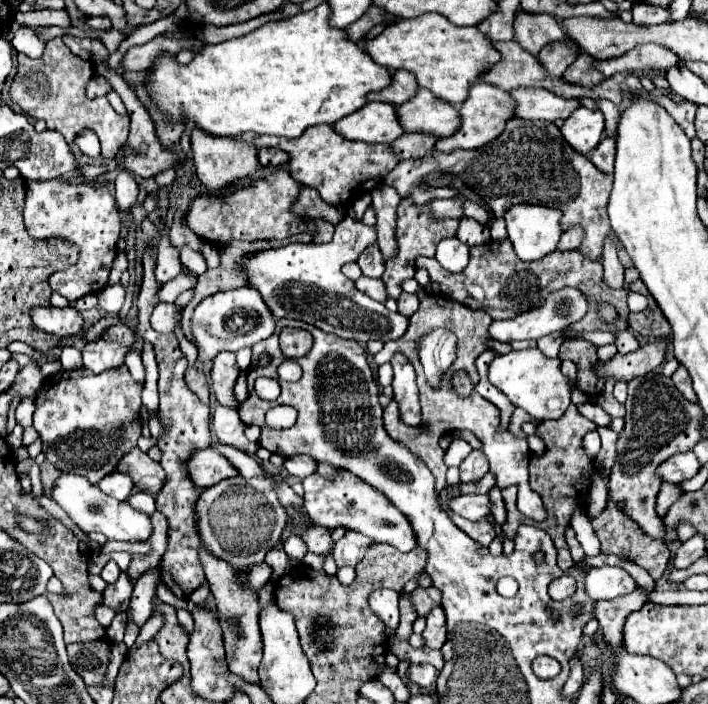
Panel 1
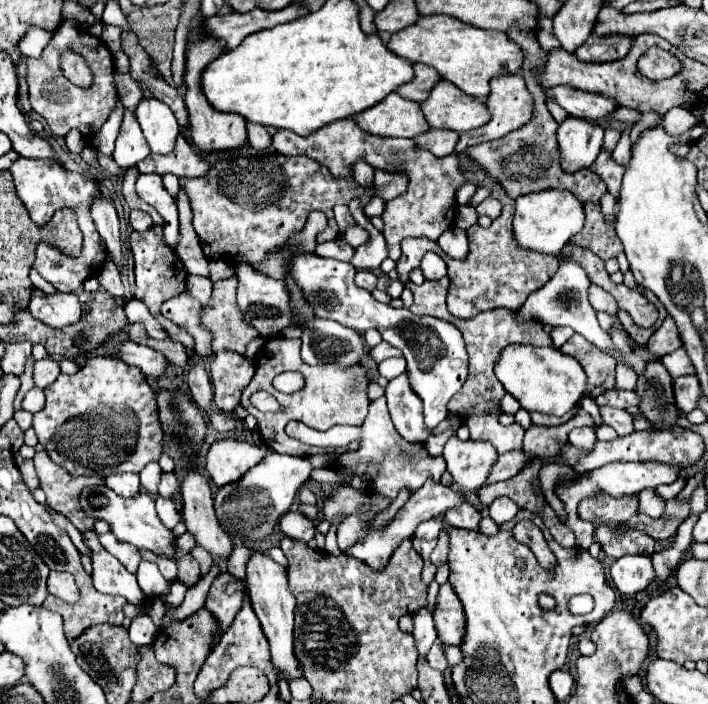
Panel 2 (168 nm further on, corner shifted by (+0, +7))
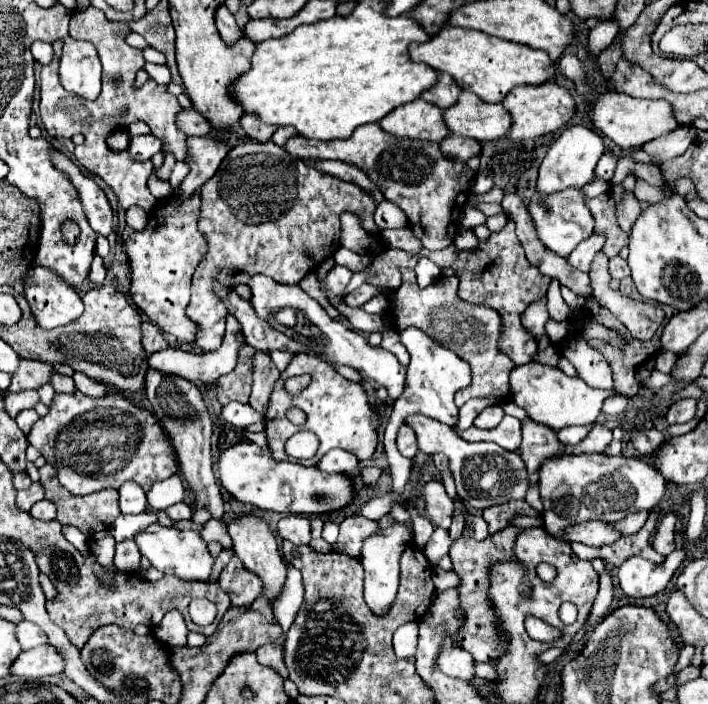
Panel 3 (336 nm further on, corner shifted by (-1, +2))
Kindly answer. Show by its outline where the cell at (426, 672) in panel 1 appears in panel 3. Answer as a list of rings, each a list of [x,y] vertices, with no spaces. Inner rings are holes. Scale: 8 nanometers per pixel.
[[[444,638],[444,650],[440,652],[438,656],[438,668],[452,676],[452,678],[460,678],[460,680],[472,680],[476,674],[474,674],[474,658],[460,650],[460,648],[454,648],[452,646],[452,638]]]

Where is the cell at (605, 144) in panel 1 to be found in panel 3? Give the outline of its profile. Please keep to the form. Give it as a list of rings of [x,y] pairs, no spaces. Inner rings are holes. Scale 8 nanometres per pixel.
[[[624,194],[622,204],[616,206],[616,212],[618,212],[620,228],[626,234],[630,234],[630,228],[634,226],[634,220],[638,220],[638,216],[640,216],[640,204],[638,204],[638,200],[632,194]]]

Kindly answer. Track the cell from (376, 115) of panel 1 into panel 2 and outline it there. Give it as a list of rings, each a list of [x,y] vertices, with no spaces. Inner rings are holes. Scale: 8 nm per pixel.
[[[389,93],[379,105],[375,105],[369,111],[361,111],[361,115],[353,115],[353,119],[357,119],[357,127],[365,127],[365,131],[381,137],[413,137],[429,129],[425,117],[421,115],[419,103],[403,99],[397,93]]]

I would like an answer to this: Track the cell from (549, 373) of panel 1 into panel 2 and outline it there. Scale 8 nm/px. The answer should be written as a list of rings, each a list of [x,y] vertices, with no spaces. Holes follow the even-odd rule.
[[[513,345],[501,351],[495,363],[495,375],[511,393],[523,409],[539,411],[549,415],[565,415],[585,393],[585,371],[571,359],[571,355],[561,353],[555,347],[533,347],[533,345]]]

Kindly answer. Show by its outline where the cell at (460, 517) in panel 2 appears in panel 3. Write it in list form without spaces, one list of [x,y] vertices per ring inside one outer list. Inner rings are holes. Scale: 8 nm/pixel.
[[[428,482],[426,484],[424,504],[426,504],[426,514],[434,526],[440,526],[440,528],[450,526],[452,514],[454,514],[454,502],[446,494],[446,490],[440,482]]]

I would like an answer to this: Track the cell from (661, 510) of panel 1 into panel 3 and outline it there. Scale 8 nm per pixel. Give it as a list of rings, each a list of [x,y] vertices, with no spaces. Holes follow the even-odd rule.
[[[636,512],[636,514],[626,516],[624,520],[614,522],[612,526],[614,526],[616,532],[620,532],[622,536],[632,536],[634,532],[638,532],[638,530],[644,526],[646,520],[648,520],[648,512]]]

